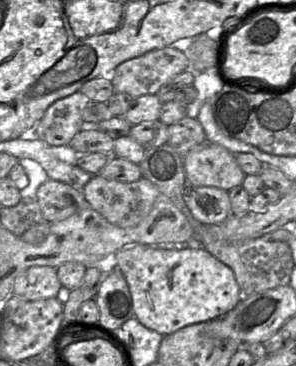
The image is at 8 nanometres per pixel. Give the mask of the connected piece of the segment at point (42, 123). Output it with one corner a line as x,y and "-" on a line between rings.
82,92
55,101
34,128
34,135
51,146
68,145
82,130
83,111
89,98

